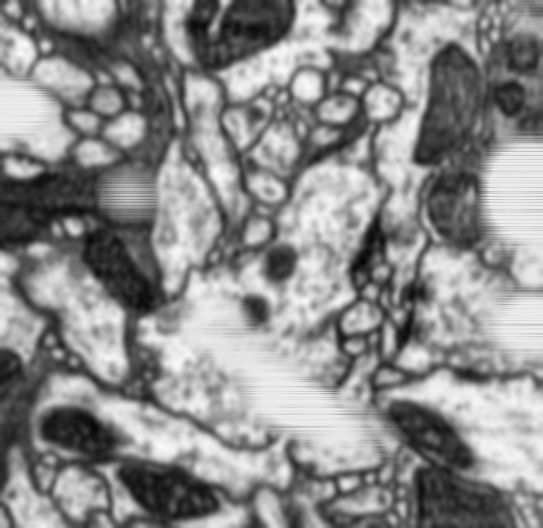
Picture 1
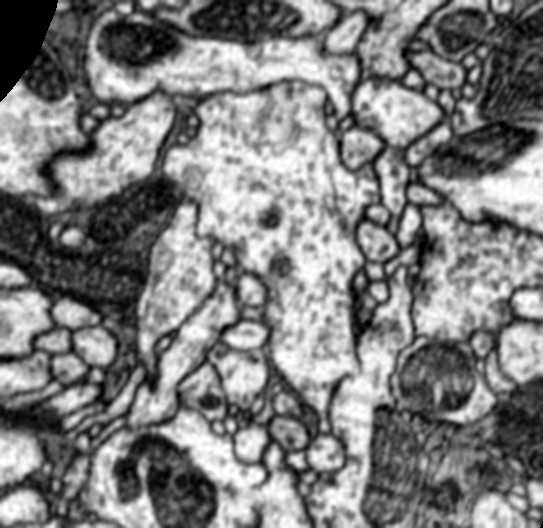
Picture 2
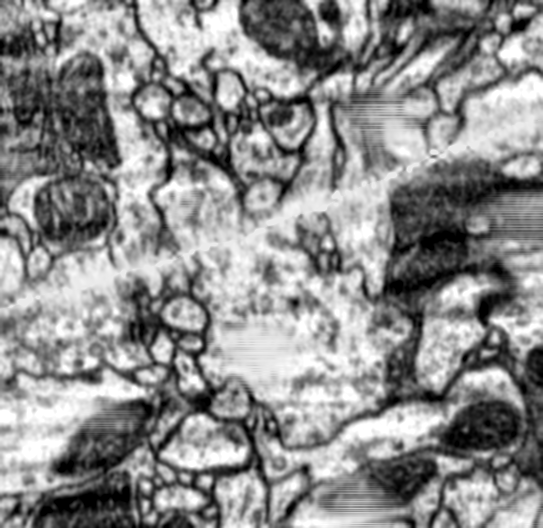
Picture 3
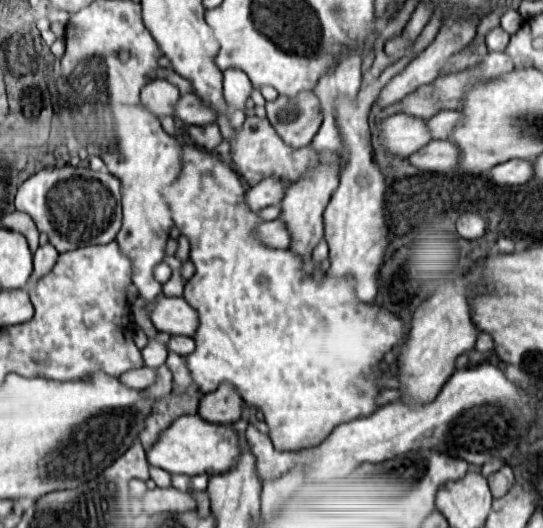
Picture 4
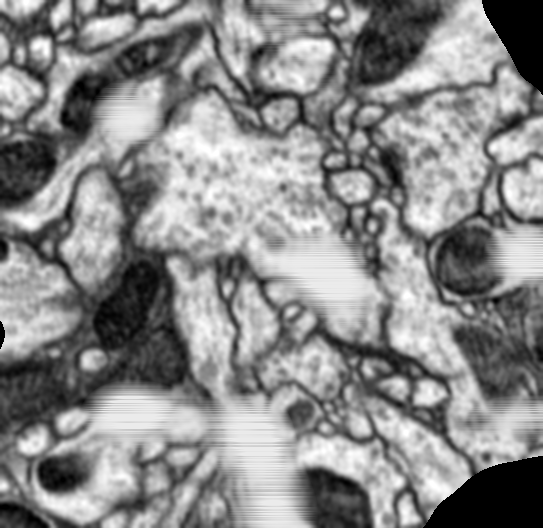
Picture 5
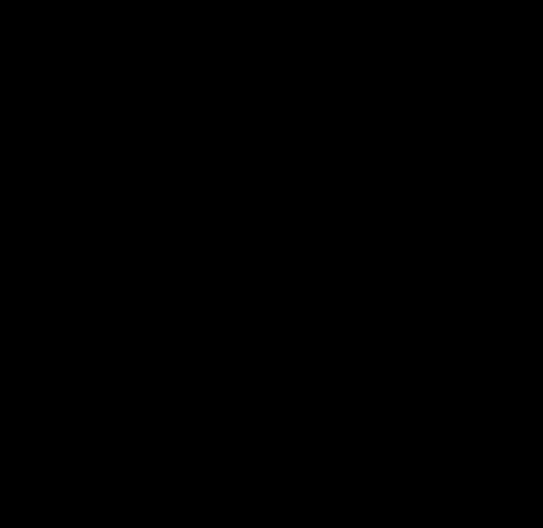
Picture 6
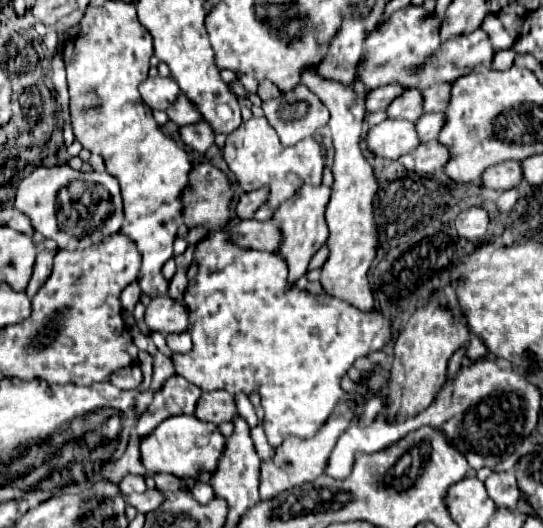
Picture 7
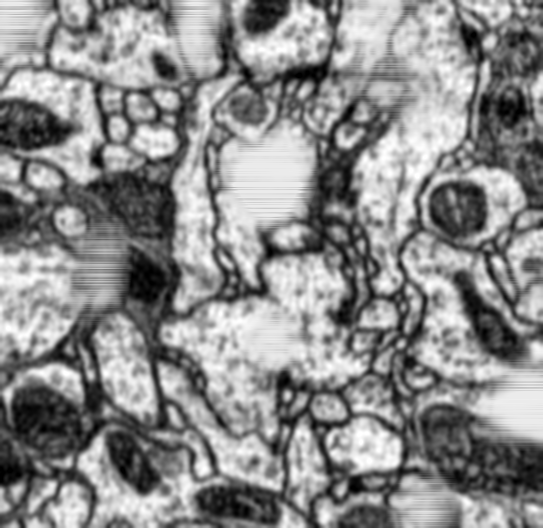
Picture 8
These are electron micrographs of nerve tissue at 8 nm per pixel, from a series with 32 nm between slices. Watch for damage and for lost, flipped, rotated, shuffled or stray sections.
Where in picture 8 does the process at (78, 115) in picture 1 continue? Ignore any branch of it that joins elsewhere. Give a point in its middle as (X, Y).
(119, 127)

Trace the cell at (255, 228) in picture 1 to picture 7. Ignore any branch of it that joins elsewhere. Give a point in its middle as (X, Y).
(249, 234)

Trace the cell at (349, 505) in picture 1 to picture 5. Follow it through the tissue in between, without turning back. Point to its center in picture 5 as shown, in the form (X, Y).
(317, 1)

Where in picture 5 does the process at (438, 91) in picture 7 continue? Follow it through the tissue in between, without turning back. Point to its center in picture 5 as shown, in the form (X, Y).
(156, 479)

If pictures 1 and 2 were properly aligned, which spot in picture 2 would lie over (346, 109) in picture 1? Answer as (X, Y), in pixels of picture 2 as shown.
(294, 435)

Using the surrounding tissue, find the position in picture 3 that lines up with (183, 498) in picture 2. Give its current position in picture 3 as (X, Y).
(275, 16)

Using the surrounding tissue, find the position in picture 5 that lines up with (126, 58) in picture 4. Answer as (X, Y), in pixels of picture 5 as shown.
(471, 419)

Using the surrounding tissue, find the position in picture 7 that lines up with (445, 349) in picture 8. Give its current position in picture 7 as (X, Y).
(97, 349)

